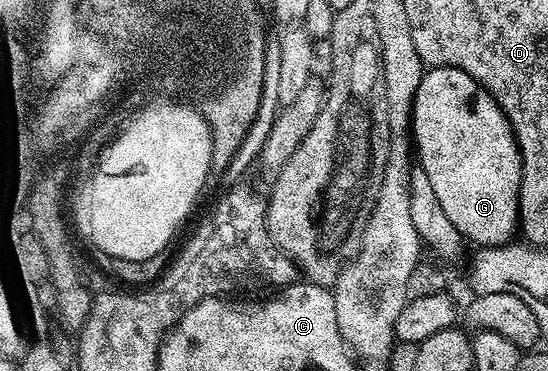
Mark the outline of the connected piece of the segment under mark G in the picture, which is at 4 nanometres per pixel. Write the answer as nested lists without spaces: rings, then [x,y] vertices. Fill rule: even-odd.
[[[431,67],[422,74],[419,89],[415,93],[415,101],[413,102],[411,143],[415,148],[416,158],[417,155],[421,158],[418,159],[419,165],[423,169],[423,173],[427,173],[427,181],[431,181],[432,187],[435,188],[435,197],[439,197],[439,205],[443,209],[443,213],[447,213],[451,225],[455,225],[455,229],[459,229],[462,240],[469,242],[470,239],[471,242],[477,243],[478,248],[499,247],[502,243],[510,242],[518,234],[517,210],[519,209],[519,189],[521,188],[521,154],[519,153],[517,138],[513,136],[513,130],[501,106],[489,96],[488,91],[481,84],[476,83],[467,73],[463,73],[463,69]]]

